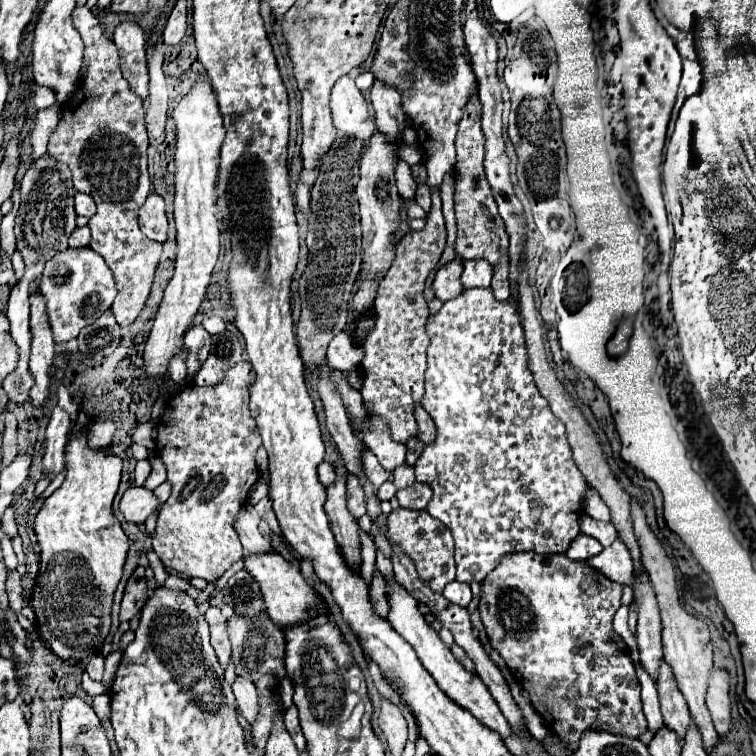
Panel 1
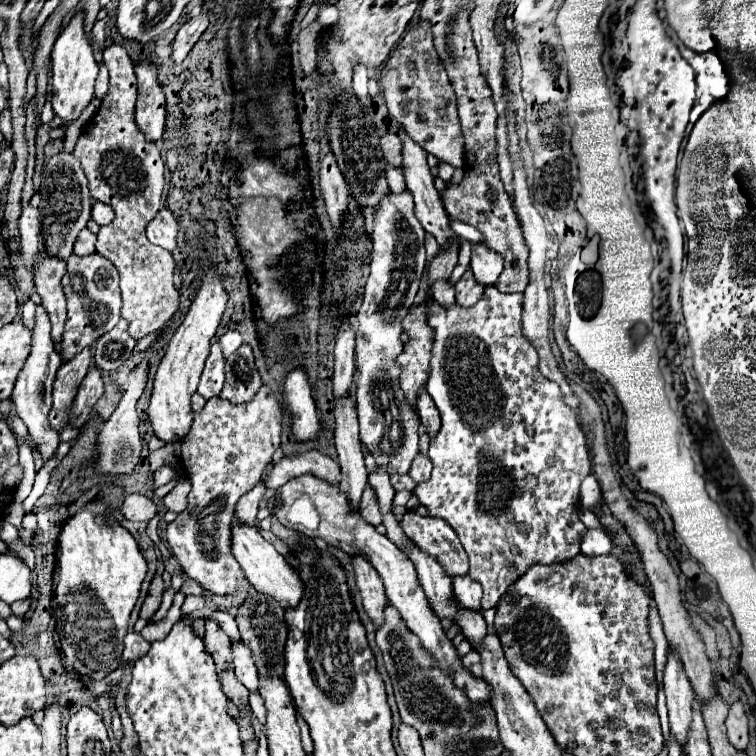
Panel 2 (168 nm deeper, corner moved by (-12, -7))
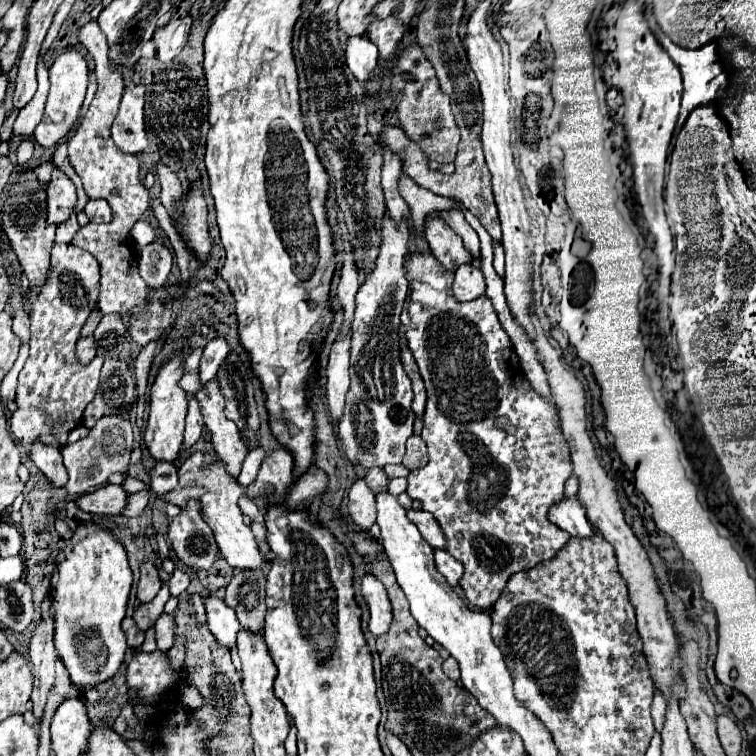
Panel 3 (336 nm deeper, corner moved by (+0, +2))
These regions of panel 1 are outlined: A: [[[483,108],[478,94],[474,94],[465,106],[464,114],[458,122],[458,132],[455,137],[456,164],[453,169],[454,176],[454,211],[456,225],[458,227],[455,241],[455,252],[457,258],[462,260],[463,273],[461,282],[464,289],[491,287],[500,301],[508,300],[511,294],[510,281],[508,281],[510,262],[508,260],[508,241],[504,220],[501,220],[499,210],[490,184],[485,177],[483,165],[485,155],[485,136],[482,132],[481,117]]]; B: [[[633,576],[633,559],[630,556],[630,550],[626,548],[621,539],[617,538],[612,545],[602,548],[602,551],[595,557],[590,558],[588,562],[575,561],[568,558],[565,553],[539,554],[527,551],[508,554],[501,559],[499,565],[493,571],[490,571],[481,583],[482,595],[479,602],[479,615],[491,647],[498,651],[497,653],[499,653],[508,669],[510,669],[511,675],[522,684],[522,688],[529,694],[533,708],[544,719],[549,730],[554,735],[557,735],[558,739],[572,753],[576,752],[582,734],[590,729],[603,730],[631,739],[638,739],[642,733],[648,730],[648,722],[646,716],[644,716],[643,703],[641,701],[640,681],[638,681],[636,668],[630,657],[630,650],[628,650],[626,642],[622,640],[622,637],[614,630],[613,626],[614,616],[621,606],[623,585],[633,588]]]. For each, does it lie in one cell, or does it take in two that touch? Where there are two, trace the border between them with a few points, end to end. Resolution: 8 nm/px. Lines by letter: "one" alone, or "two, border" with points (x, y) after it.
A: two, border (462, 260), (464, 258), (483, 258), (492, 268), (492, 275), (489, 281), (490, 286)
B: two, border (587, 563), (605, 576), (623, 584)

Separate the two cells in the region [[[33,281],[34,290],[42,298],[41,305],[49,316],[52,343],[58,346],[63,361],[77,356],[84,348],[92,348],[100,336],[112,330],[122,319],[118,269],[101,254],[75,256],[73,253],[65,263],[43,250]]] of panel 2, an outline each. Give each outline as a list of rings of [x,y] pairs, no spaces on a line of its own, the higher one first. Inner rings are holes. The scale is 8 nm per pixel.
[[[43,250],[33,275],[35,291],[42,298],[42,306],[51,323],[51,339],[55,346],[61,344],[65,323],[67,320],[67,301],[64,295],[61,279],[66,272],[66,263],[57,260]]]
[[[71,254],[66,262],[66,272],[61,279],[67,301],[67,320],[58,345],[59,356],[63,361],[72,359],[84,348],[93,347],[96,340],[112,330],[122,319],[123,301],[119,288],[119,273],[116,266],[101,254],[75,256]]]

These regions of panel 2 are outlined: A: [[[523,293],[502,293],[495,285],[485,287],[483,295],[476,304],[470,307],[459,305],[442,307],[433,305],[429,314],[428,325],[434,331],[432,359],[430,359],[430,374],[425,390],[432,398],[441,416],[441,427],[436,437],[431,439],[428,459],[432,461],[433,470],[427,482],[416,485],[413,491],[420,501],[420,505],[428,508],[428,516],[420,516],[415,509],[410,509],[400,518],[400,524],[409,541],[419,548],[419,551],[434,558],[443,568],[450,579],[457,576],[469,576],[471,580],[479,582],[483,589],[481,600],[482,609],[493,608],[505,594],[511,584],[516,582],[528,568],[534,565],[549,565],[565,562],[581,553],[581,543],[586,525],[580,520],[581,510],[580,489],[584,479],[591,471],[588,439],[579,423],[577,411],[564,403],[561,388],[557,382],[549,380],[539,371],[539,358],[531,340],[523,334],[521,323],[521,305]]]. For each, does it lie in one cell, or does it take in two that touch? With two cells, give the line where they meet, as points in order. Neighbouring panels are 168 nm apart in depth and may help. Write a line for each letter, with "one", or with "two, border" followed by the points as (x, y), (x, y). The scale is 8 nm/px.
A: two, border (429, 515), (440, 517), (455, 532), (468, 557), (467, 575)

